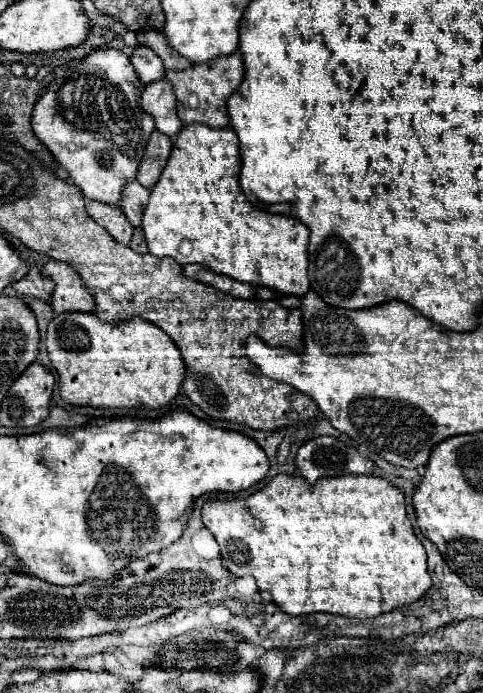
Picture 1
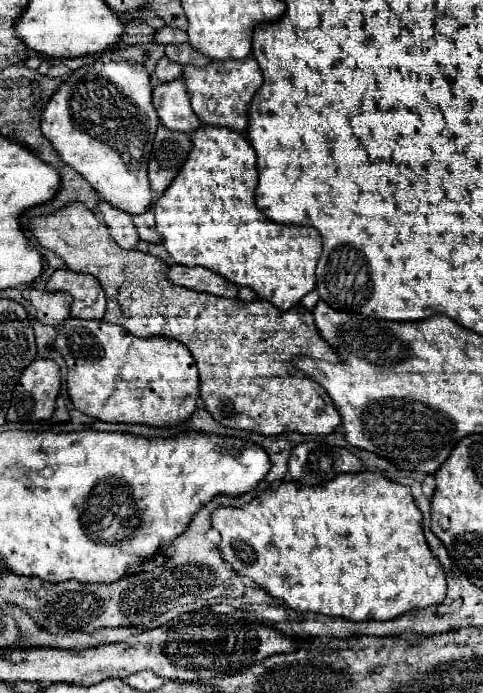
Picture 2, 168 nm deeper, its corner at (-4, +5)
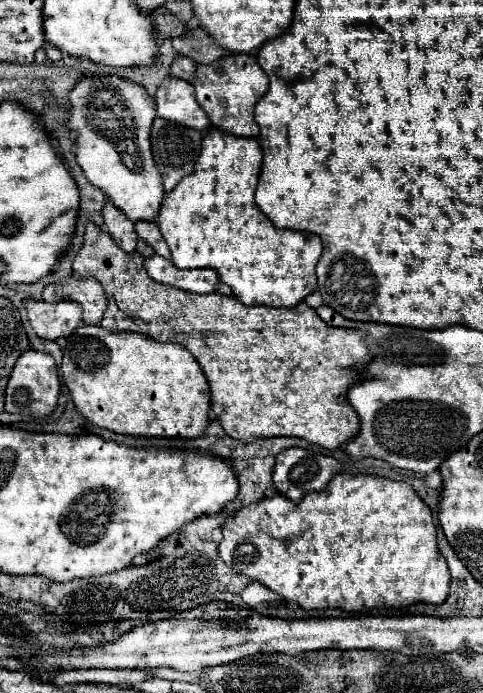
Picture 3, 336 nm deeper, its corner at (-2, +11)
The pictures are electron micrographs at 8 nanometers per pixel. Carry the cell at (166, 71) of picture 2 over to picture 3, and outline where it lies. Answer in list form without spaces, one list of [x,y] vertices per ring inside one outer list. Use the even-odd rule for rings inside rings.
[[[177,56],[177,60],[175,60],[175,62],[173,62],[173,66],[171,66],[171,76],[191,82],[191,80],[193,80],[193,76],[195,76],[195,66],[197,66],[197,64],[195,64],[191,58]]]

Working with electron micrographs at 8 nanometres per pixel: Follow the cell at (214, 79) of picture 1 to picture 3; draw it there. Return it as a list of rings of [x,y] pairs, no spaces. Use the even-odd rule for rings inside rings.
[[[229,54],[215,60],[213,64],[197,66],[193,88],[199,106],[207,112],[213,126],[219,126],[219,130],[225,130],[235,136],[245,136],[245,138],[259,136],[259,126],[255,122],[253,110],[259,98],[267,92],[269,78],[255,60],[255,56]]]

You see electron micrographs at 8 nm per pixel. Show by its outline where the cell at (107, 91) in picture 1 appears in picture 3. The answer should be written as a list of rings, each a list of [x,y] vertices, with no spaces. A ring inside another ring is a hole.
[[[85,76],[69,96],[71,116],[67,126],[77,134],[77,162],[85,178],[101,188],[131,222],[155,220],[165,190],[149,142],[151,124],[157,116],[153,98],[141,86],[119,76]]]

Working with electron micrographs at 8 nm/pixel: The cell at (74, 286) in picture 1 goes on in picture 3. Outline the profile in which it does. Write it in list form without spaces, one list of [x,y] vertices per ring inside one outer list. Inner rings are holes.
[[[95,278],[87,280],[67,280],[67,300],[79,302],[83,308],[83,322],[97,326],[107,308],[107,298],[103,286]]]

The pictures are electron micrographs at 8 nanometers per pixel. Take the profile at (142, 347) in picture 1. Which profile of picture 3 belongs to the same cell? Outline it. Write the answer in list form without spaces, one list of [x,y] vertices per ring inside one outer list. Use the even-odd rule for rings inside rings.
[[[79,326],[77,332],[67,338],[61,370],[77,410],[95,426],[115,434],[193,440],[205,436],[207,424],[211,422],[211,392],[207,378],[191,352],[179,344],[161,344],[135,332],[105,332],[101,326]]]

